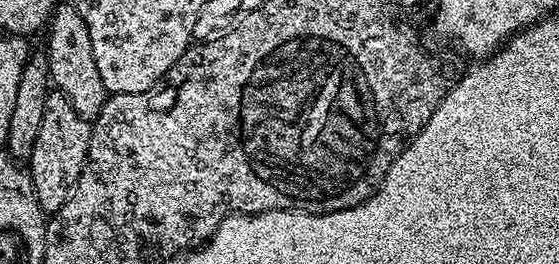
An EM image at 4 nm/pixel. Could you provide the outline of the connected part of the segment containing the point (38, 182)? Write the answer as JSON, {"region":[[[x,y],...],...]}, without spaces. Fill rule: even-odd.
{"region":[[[51,93],[44,101],[44,117],[40,120],[40,134],[36,149],[28,156],[28,170],[34,192],[43,212],[57,213],[66,204],[80,173],[86,165],[90,144],[91,120],[80,117],[63,95]]]}

